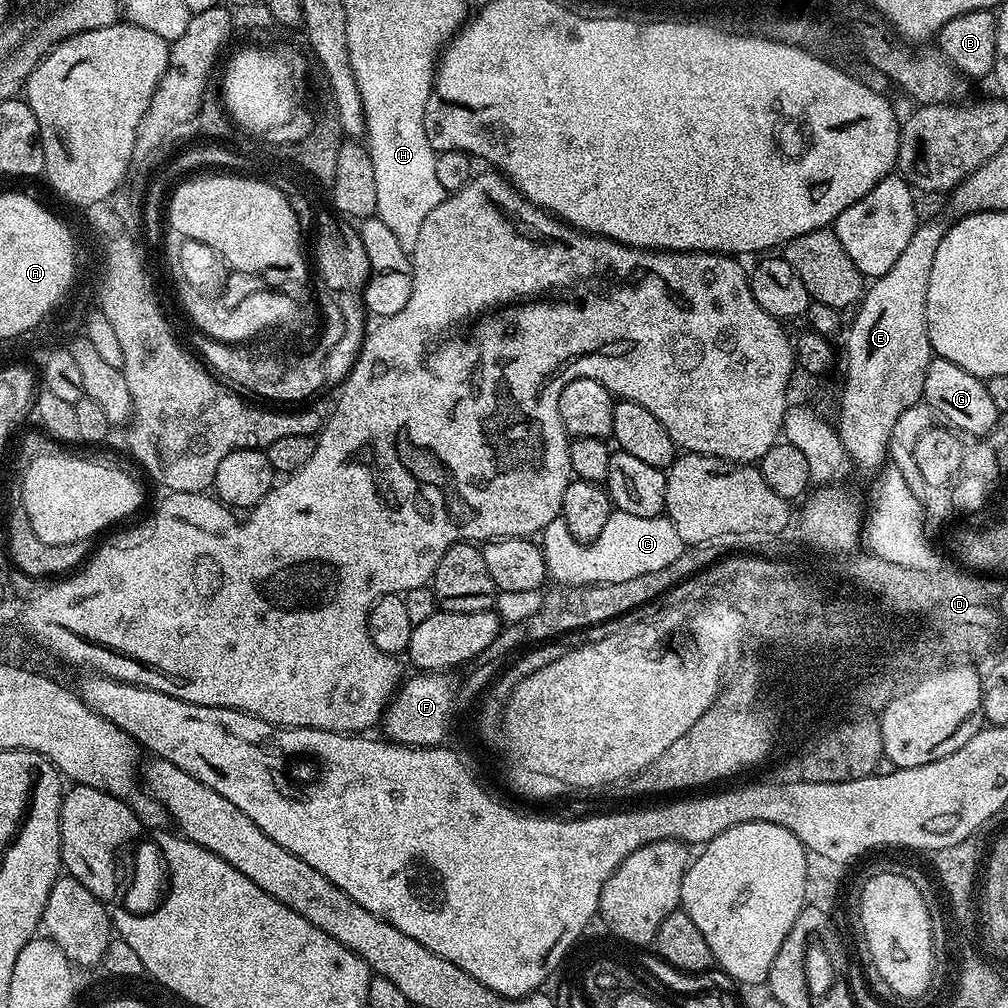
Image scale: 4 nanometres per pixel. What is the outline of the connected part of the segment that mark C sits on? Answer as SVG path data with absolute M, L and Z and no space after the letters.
M613 511L606 518L606 526L602 526L602 534L590 541L576 540L570 533L566 522L557 518L544 527L542 547L549 577L560 586L583 586L586 584L605 584L606 582L626 582L626 578L634 578L638 574L650 574L650 570L662 570L662 566L670 566L678 554L682 554L686 545L678 538L678 530L674 530L674 522L667 515L654 518L637 518L635 514Z

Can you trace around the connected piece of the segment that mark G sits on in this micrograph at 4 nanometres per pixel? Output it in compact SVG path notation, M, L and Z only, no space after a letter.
M933 358L926 370L922 400L932 407L932 411L945 425L953 429L961 428L956 430L972 438L987 437L1002 415L995 408L987 383L981 377L962 370L962 366L954 366L954 362L939 358Z

